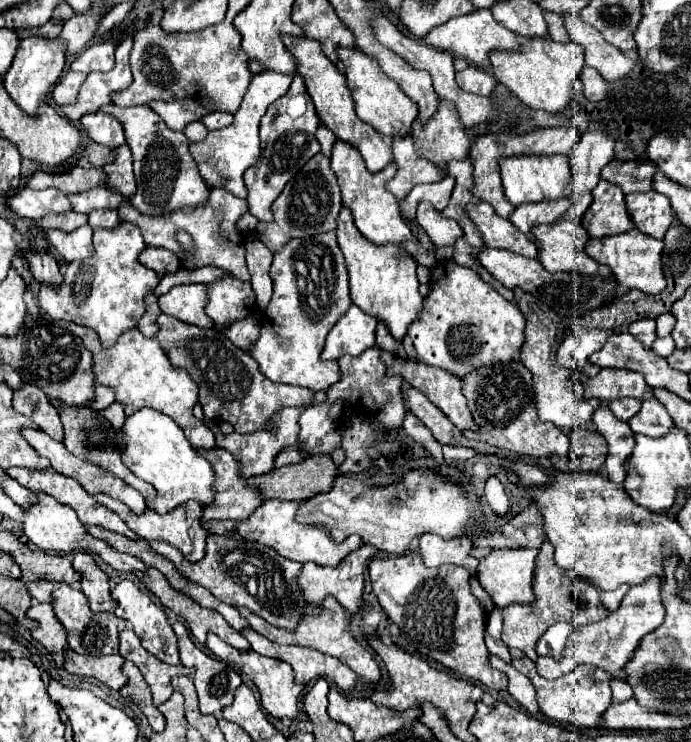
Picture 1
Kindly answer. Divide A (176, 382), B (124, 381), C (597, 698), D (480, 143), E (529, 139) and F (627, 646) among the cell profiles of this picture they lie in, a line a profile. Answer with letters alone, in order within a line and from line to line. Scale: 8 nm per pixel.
A B
C
D E
F

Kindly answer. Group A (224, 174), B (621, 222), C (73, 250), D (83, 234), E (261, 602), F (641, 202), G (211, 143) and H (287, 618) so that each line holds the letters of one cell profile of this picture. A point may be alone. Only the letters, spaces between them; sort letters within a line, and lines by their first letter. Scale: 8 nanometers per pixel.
A G
B
C D
E H
F

